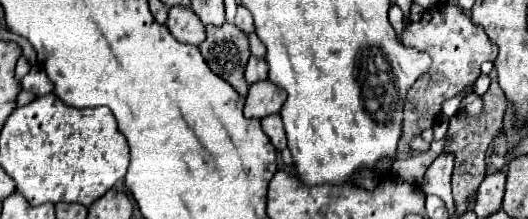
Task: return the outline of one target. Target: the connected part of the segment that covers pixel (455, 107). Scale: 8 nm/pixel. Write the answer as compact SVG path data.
M474 85L468 87L464 92L460 93L458 96L454 98L448 99L443 103L442 106L442 115L446 117L451 117L459 111L460 102L474 92Z

